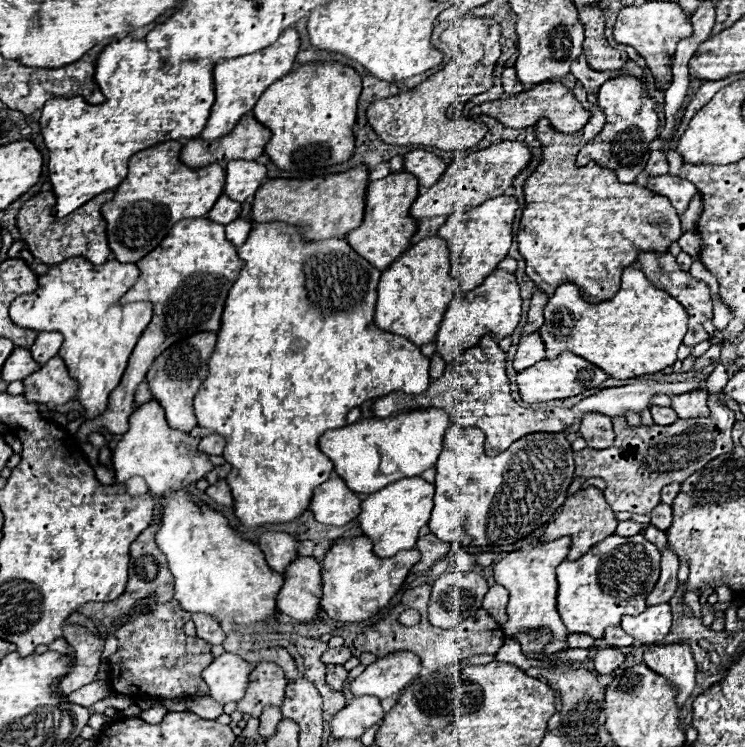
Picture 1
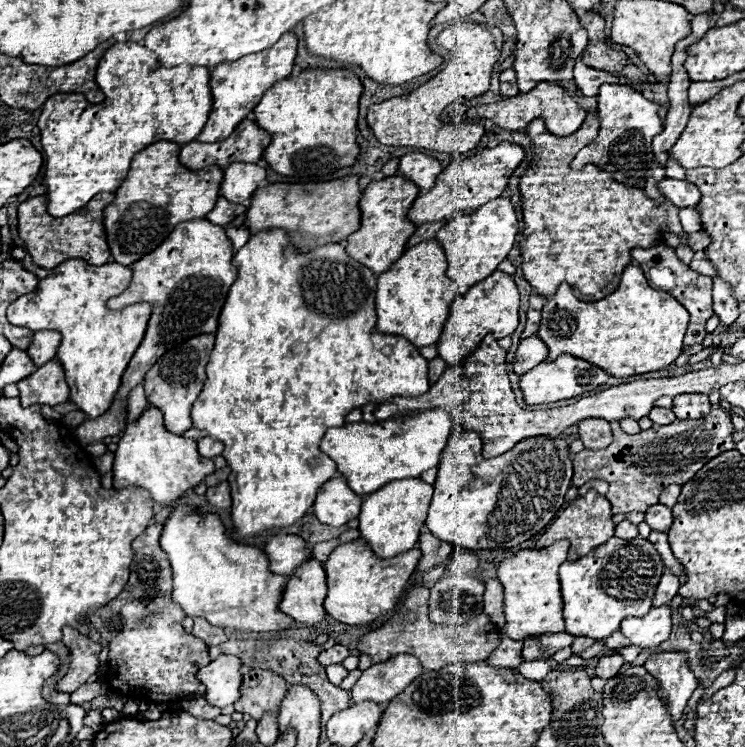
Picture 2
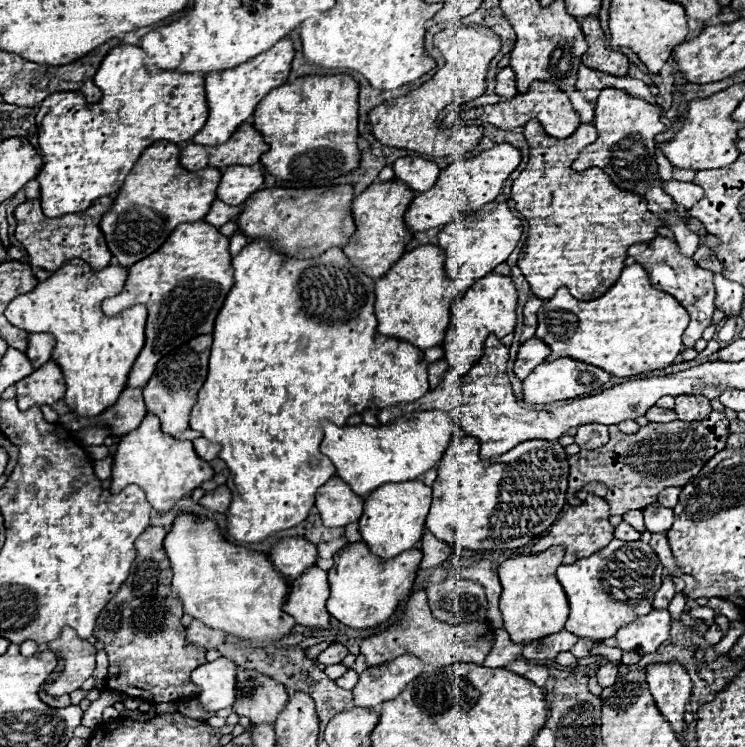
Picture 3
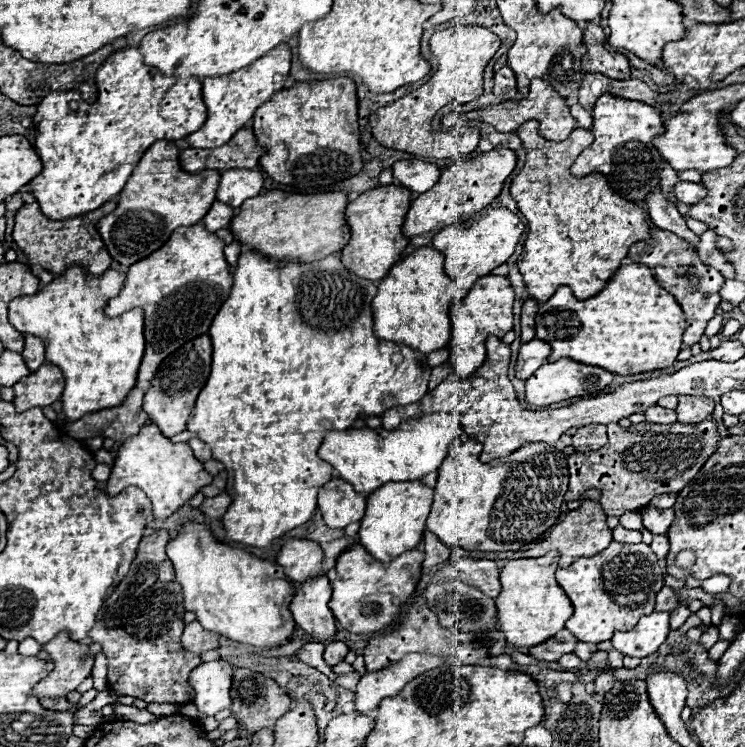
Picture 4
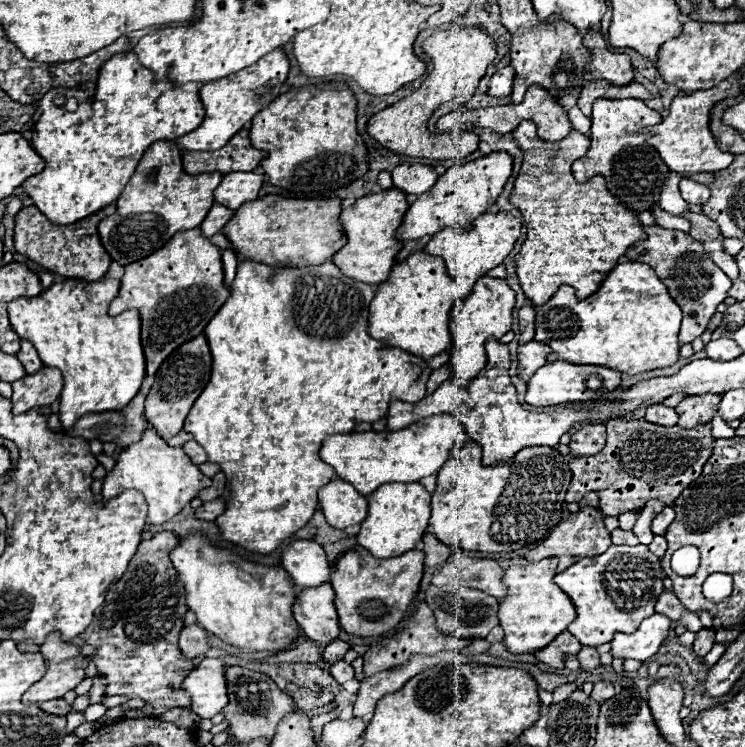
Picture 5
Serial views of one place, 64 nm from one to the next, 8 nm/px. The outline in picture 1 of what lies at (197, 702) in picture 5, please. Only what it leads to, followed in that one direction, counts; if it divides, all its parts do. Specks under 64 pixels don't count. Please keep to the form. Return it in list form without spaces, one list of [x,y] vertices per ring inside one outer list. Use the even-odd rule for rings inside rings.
[[[224,652],[202,672],[202,678],[210,686],[210,696],[220,704],[228,704],[244,696],[250,670],[252,666],[246,660]]]

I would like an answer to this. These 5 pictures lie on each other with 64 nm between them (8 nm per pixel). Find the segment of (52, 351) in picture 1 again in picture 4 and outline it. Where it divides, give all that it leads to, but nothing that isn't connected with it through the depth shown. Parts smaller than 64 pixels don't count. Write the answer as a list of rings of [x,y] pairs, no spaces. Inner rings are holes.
[[[26,336],[26,344],[24,344],[22,356],[24,356],[26,366],[30,368],[30,372],[36,372],[46,362],[46,344],[42,342],[42,338]]]

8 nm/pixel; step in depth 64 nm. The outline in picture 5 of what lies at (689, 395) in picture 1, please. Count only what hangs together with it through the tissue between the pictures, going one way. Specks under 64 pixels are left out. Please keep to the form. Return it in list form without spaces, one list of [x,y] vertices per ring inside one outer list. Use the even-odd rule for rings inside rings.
[[[704,394],[704,396],[686,396],[676,406],[676,412],[680,416],[678,426],[682,428],[696,428],[698,424],[706,424],[712,420],[718,402],[722,396],[718,394]]]

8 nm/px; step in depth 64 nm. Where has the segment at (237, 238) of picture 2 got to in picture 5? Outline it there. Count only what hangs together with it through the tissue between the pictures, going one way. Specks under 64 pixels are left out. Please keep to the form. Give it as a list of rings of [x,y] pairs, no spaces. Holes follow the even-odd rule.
[[[226,248],[222,252],[222,262],[224,262],[224,282],[230,286],[234,276],[236,276],[236,264],[238,264],[238,258],[236,258],[236,252],[232,248]]]

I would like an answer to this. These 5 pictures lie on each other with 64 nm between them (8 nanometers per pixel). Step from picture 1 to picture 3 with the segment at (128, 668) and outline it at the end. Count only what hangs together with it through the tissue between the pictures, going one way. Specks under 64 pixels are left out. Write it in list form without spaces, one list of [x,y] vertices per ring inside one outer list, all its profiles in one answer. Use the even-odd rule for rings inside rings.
[[[152,526],[148,528],[142,536],[136,540],[136,560],[132,562],[132,570],[128,580],[120,586],[118,594],[106,604],[102,614],[98,614],[94,636],[104,642],[104,650],[108,652],[110,668],[108,668],[108,678],[106,684],[112,690],[148,690],[152,692],[152,702],[174,702],[188,698],[192,694],[198,694],[198,688],[192,686],[190,674],[198,666],[206,662],[206,650],[198,650],[198,646],[190,646],[186,642],[186,628],[180,624],[180,618],[184,616],[182,612],[182,602],[172,594],[172,570],[168,556],[164,552],[164,542],[166,530],[162,526]]]

